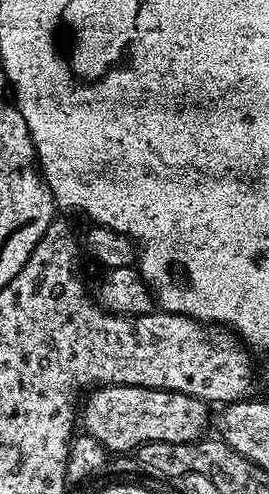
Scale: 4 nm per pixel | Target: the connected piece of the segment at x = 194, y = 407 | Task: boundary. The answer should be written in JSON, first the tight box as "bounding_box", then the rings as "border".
{"bounding_box":[79,384,211,453],"border":[[[110,384],[94,388],[84,397],[79,408],[79,424],[84,435],[95,438],[105,446],[106,453],[132,453],[138,446],[156,440],[191,442],[202,439],[206,435],[205,427],[211,424],[209,411],[211,408],[206,401],[191,398],[187,394],[143,386]]]}

